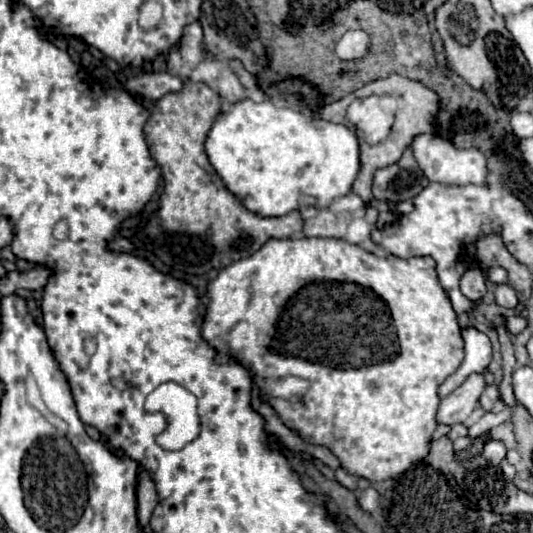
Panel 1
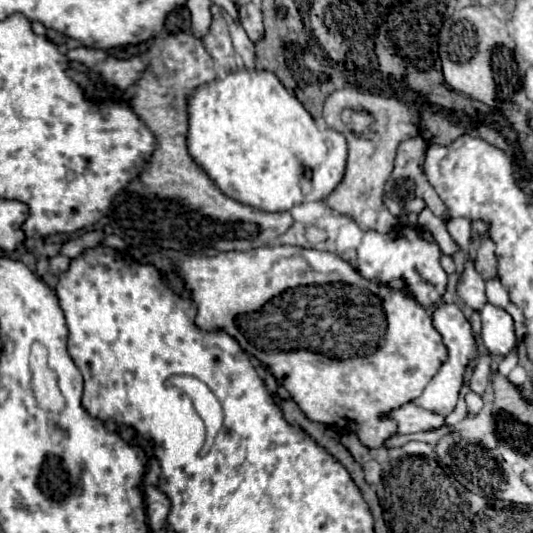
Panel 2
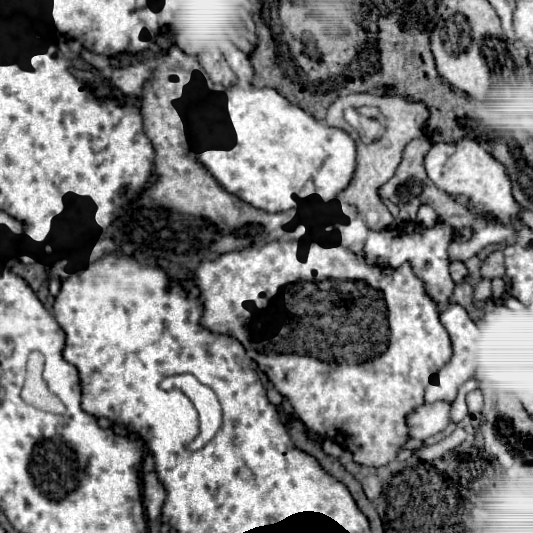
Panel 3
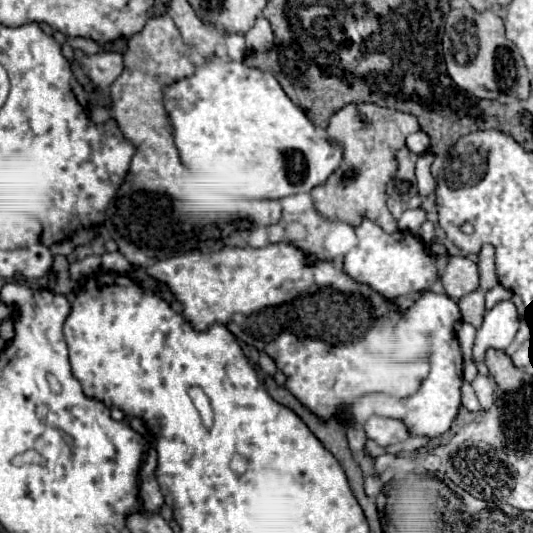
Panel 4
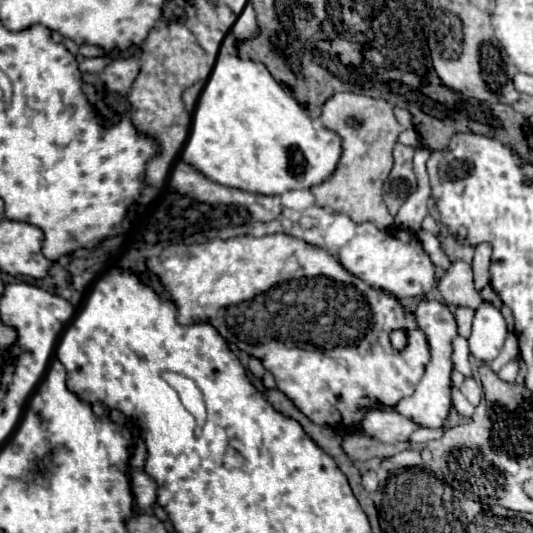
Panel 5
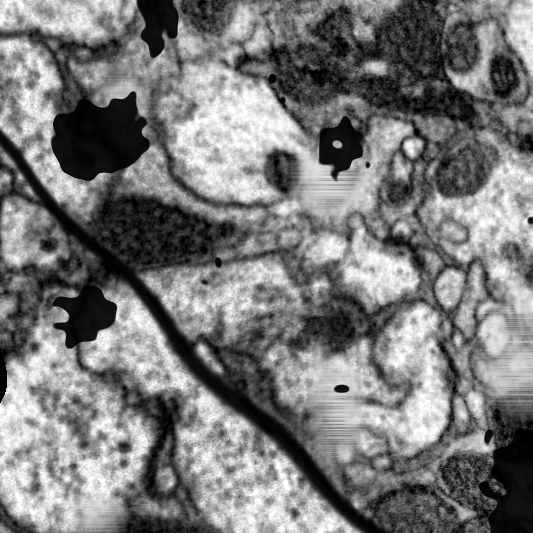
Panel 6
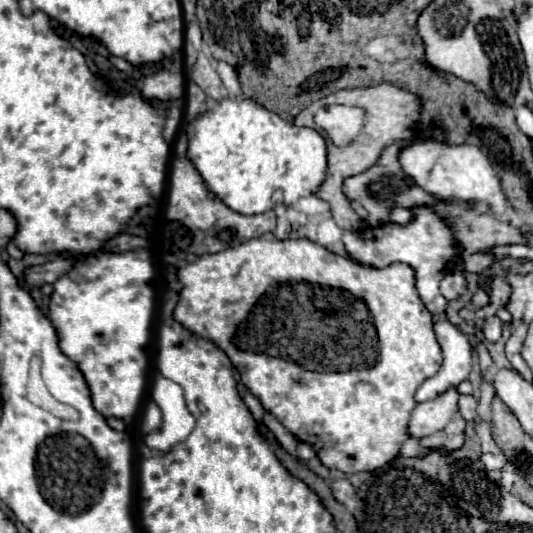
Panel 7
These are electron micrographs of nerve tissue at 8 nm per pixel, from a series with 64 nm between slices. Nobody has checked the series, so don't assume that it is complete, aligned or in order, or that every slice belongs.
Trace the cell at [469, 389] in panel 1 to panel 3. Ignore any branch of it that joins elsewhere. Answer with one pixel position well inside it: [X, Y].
[426, 421]

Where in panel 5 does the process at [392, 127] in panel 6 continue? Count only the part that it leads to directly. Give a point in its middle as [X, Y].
[368, 128]

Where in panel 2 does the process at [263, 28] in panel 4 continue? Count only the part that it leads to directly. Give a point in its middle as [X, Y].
[252, 18]

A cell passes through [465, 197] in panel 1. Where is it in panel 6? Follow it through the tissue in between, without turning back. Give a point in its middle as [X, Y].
[375, 273]

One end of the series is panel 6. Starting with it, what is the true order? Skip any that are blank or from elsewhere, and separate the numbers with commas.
6, 4, 5, 2, 3, 7, 1

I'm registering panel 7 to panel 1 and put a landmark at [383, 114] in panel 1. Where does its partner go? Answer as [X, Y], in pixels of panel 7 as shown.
[354, 117]

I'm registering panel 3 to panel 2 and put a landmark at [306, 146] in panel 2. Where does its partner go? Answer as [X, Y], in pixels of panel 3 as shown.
[309, 147]

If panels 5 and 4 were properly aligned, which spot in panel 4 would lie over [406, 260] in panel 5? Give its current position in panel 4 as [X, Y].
[413, 260]

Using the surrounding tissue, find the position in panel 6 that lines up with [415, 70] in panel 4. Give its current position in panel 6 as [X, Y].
[411, 74]

